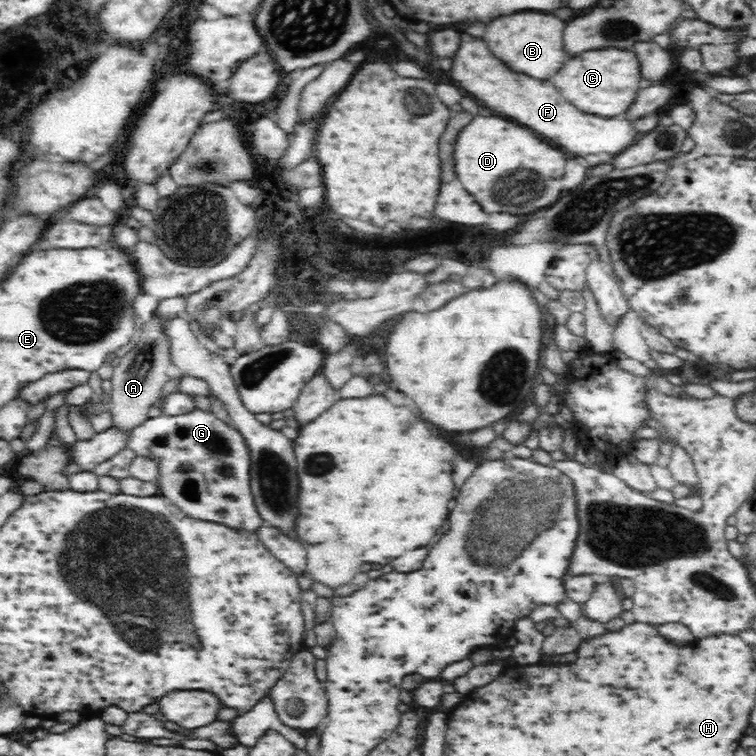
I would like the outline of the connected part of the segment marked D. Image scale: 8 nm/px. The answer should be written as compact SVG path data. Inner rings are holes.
M476 116L464 126L456 140L454 162L462 186L488 214L504 212L518 216L526 212L526 206L538 210L550 206L550 202L558 202L563 194L560 174L565 173L566 156L534 136L532 130L514 126L502 118ZM526 194L530 194L534 202L526 204Z

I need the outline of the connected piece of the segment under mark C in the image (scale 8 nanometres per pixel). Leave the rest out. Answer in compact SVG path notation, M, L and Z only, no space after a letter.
M608 48L590 54L578 54L570 62L566 62L566 66L550 77L549 81L572 106L576 106L583 113L614 118L624 115L628 106L634 102L640 88L628 86L640 82L640 66L634 52Z

